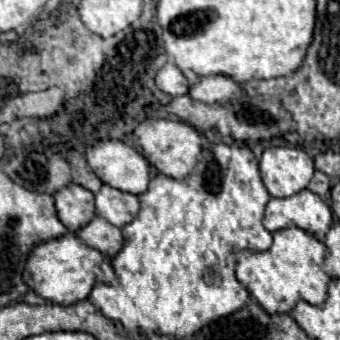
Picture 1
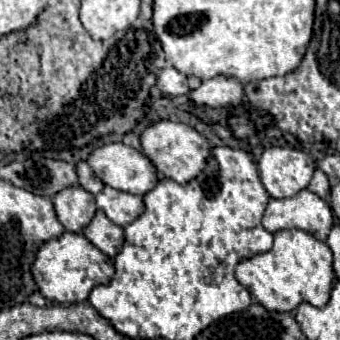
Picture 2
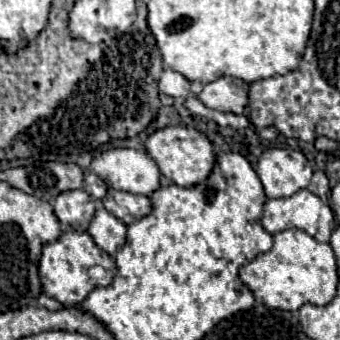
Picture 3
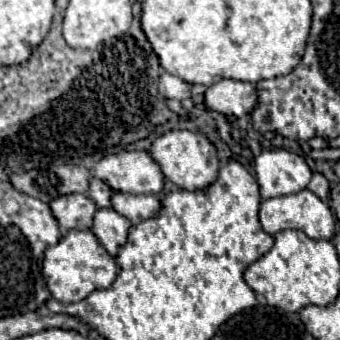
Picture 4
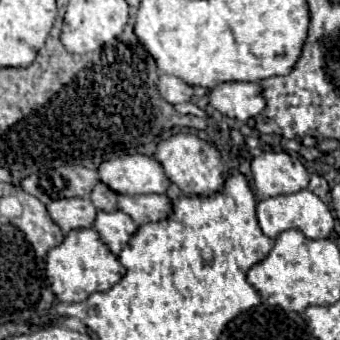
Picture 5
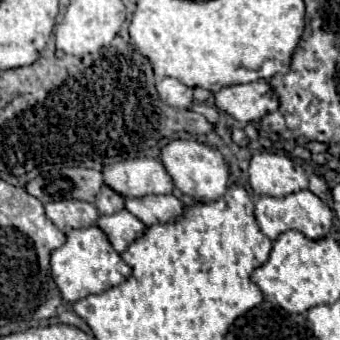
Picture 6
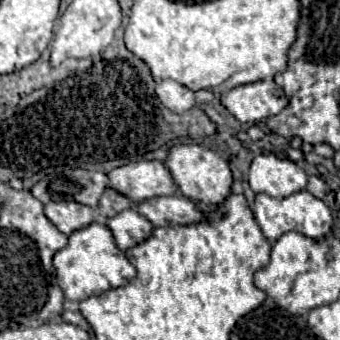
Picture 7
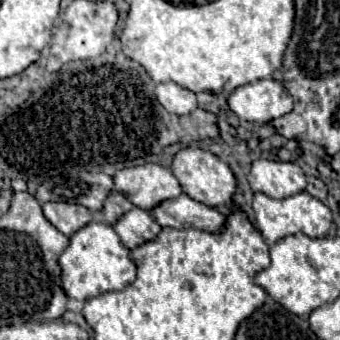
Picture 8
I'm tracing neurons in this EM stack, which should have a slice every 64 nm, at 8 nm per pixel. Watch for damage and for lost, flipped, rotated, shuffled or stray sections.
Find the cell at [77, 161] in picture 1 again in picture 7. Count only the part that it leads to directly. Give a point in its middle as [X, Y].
[113, 203]

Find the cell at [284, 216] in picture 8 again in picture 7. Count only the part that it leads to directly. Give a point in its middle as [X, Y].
[300, 212]

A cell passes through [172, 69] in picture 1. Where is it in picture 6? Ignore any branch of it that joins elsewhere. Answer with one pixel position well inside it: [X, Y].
[171, 91]

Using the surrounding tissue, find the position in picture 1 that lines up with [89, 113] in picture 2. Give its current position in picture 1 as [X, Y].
[89, 113]

